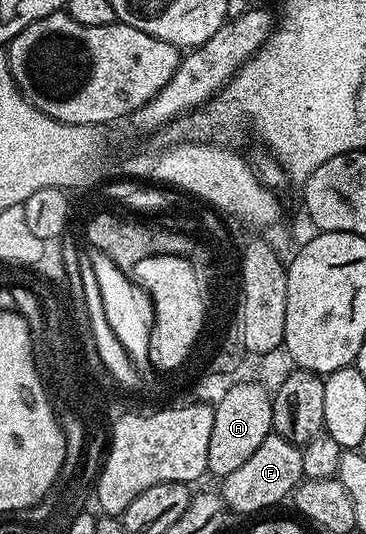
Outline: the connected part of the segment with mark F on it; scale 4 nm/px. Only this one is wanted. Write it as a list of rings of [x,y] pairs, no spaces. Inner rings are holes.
[[[271,433],[266,440],[262,440],[258,452],[242,464],[242,468],[230,472],[230,476],[222,479],[222,497],[225,507],[236,514],[256,514],[259,510],[268,510],[276,506],[284,497],[291,495],[304,478],[302,460],[304,451],[299,445],[282,437],[278,433]]]

